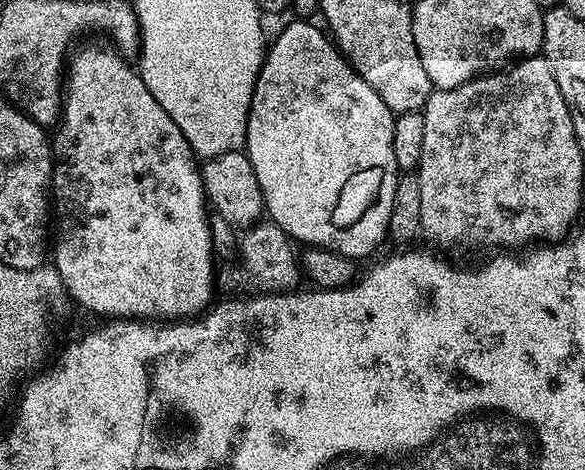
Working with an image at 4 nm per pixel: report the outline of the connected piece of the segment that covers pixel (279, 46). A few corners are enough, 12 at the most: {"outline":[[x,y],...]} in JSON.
{"outline":[[321,25],[266,47],[244,151],[269,221],[363,260],[396,116]]}

